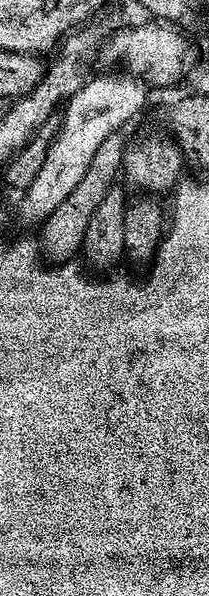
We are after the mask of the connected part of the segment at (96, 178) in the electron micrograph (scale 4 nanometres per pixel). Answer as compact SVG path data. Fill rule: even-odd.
M123 132L111 133L102 141L93 162L90 163L89 170L82 175L81 182L70 191L62 203L58 203L58 207L54 207L52 214L39 226L38 245L49 262L71 261L81 252L90 215L94 215L94 211L102 203L103 196L112 184L115 184L116 177L123 168L124 152L127 149L127 140L124 136Z

